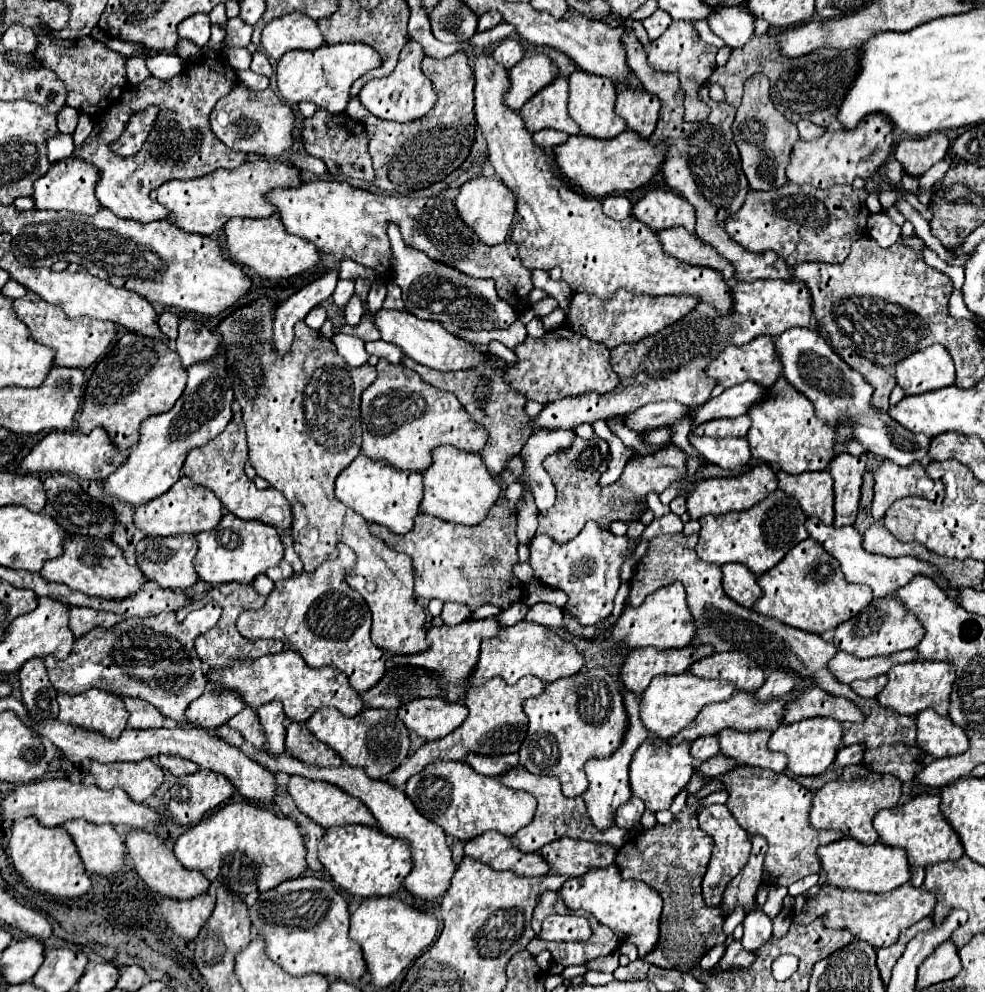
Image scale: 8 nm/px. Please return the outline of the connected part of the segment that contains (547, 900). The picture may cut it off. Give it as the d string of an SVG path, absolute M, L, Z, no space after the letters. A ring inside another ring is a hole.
M547 890L547 892L543 892L541 894L541 900L539 900L539 904L537 904L537 908L535 908L535 912L533 912L533 930L539 934L539 930L541 930L541 922L549 916L549 914L579 914L579 916L583 916L583 912L573 912L573 910L569 910L567 906L565 906L565 902L561 902L561 896L559 896L559 892L553 892L553 890Z

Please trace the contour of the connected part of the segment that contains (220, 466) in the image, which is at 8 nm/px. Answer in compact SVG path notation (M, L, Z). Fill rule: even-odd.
M235 402L233 404L233 420L229 422L229 426L225 428L225 432L221 432L217 438L213 438L213 442L201 446L201 448L193 448L193 452L189 452L187 460L185 460L185 476L191 478L195 484L203 484L209 490L215 492L215 496L223 502L223 506L235 514L241 520L257 520L263 524L269 524L273 528L279 528L281 532L291 532L291 524L293 524L293 512L289 508L289 502L285 500L285 496L279 490L257 490L253 480L249 480L243 472L243 466L247 462L247 442L245 442L245 424L243 424L243 412L241 406Z

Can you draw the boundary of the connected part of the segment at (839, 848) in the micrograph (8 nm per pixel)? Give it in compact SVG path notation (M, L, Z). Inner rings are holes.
M845 836L833 844L821 846L817 854L823 862L823 874L829 886L865 892L891 892L909 882L911 878L909 860L905 858L905 850L901 850L901 846L885 846L881 842L857 844L857 840Z

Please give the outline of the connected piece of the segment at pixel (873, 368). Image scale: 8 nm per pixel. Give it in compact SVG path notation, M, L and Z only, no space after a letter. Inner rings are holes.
M841 348L841 350L837 350L837 354L841 354L843 362L847 366L853 366L853 370L859 370L859 374L873 386L873 406L875 406L875 410L889 410L889 394L897 384L895 378L891 376L891 372L883 366L871 364L867 358L857 356L849 348Z

